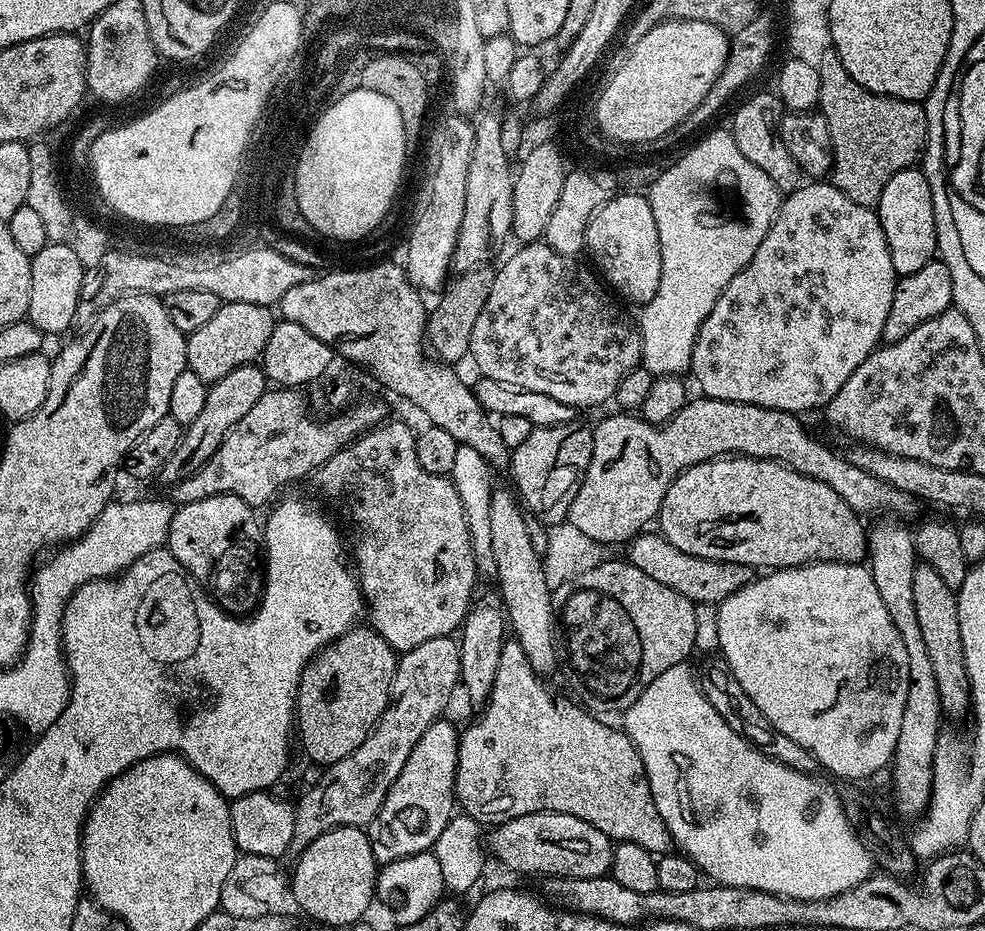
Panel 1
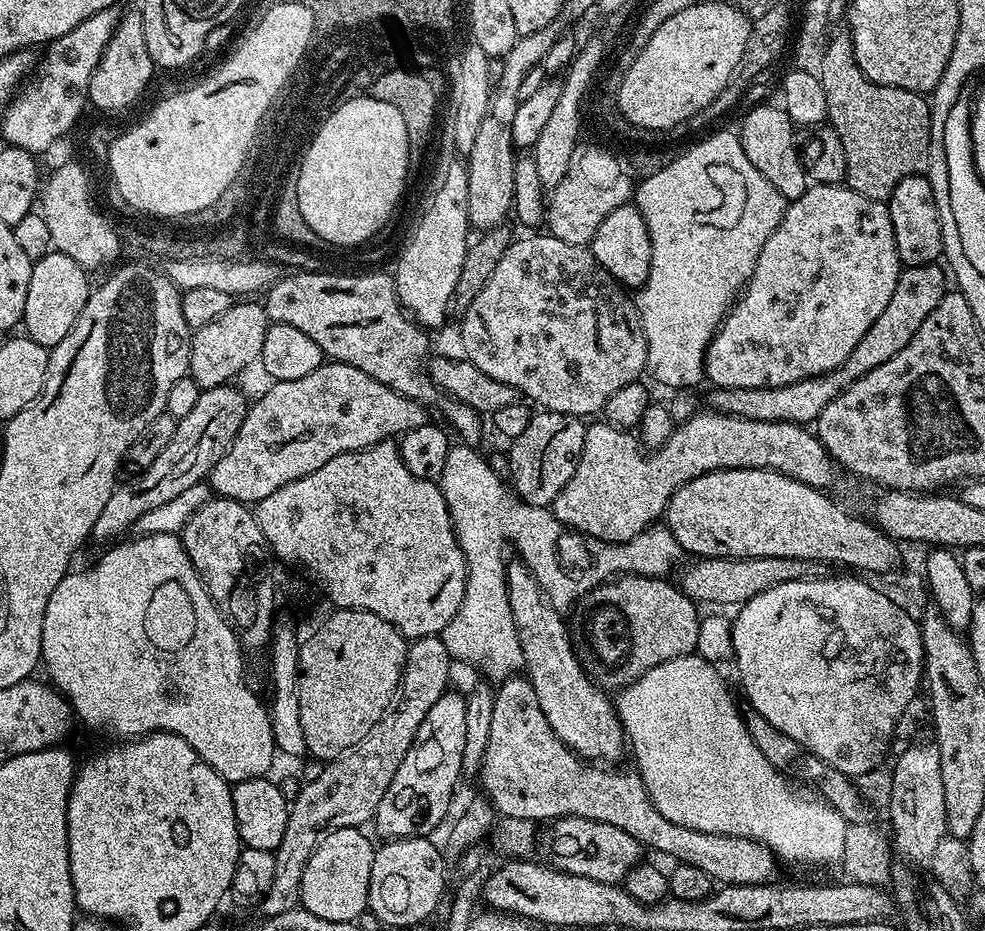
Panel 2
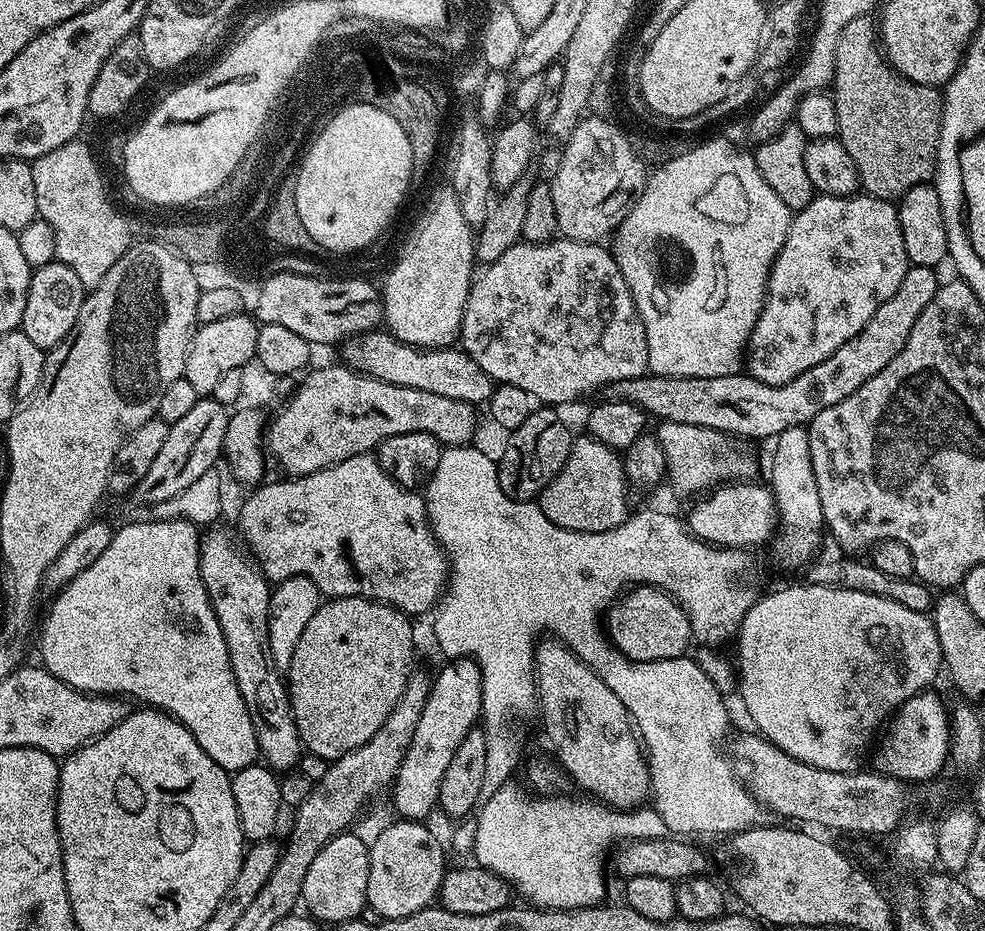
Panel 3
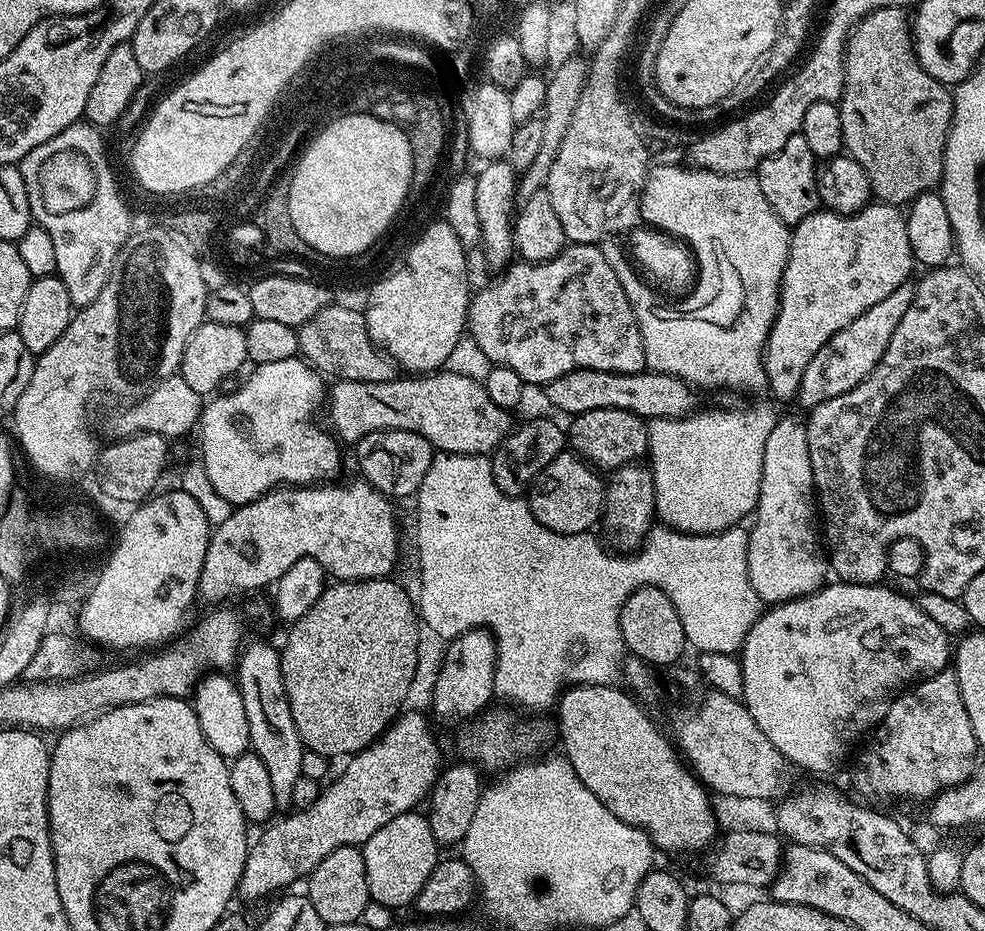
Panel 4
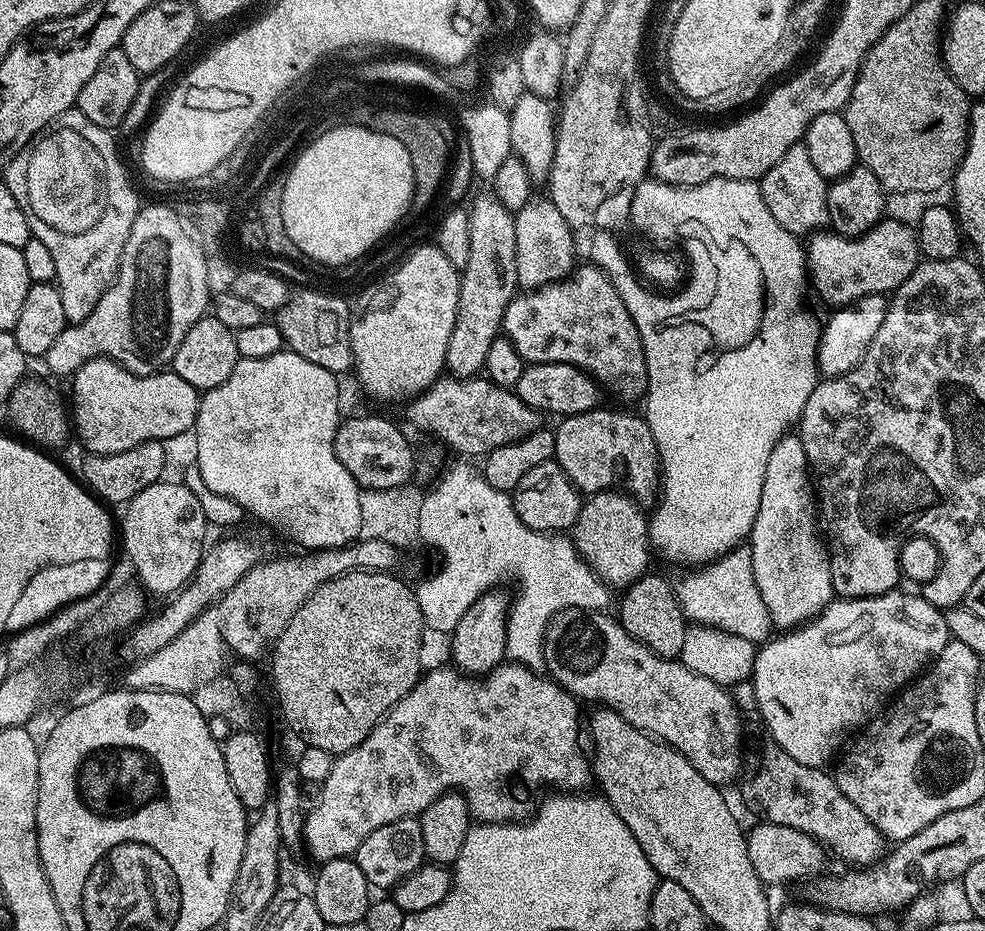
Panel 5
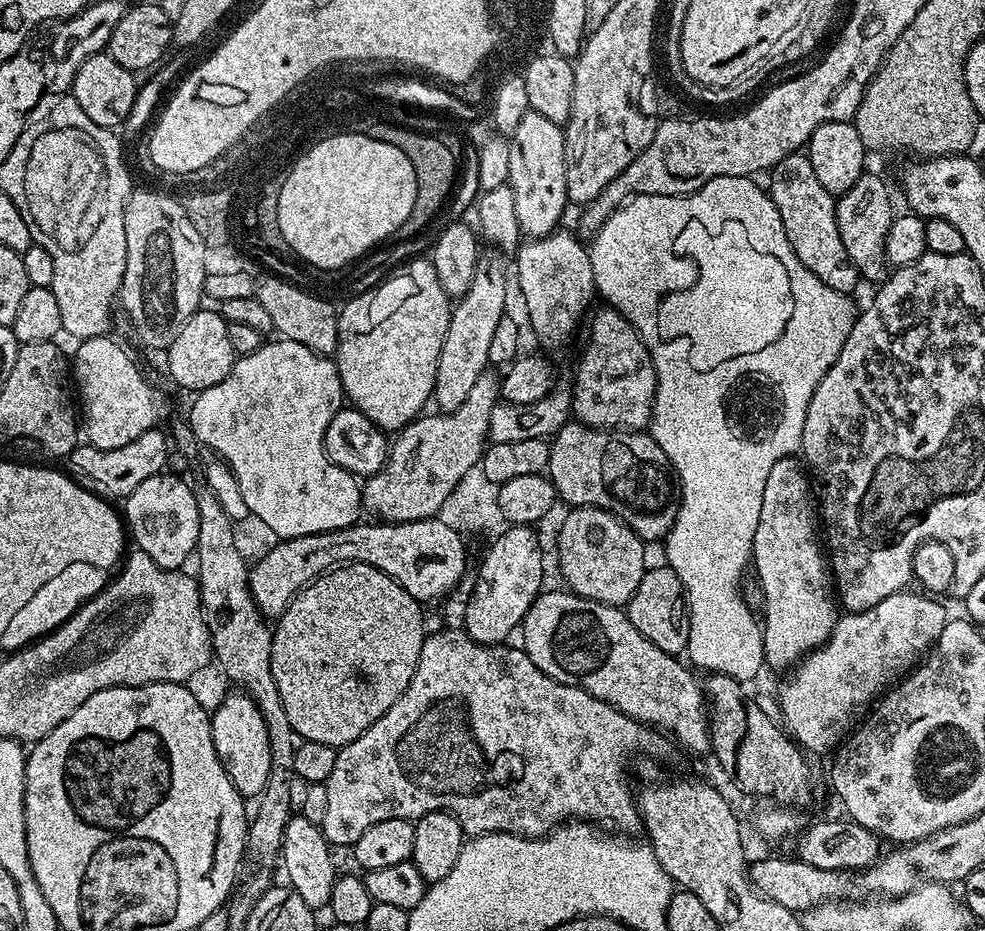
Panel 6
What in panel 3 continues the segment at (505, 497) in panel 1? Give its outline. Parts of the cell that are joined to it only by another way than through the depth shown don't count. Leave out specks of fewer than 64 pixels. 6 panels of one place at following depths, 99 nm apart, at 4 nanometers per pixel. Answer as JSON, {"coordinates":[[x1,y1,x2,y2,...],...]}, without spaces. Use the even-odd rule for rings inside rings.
{"coordinates":[[555,638,541,639,536,645,536,695,538,697,538,716,539,719,544,719,544,732,548,735,548,740,552,743,553,750,556,751,557,757,555,756,555,759,566,773,567,779,571,783,573,780,584,791,581,793,587,794,589,797,595,798,597,801,603,802,605,805,617,810,635,810,641,807,642,802,649,799,648,761,644,755,642,741,633,725,632,719,628,716,626,706,622,706,622,702,618,702,618,694,614,694,614,690,610,690,610,686,606,686,606,682,602,682,602,678,598,678,598,674,594,674,594,670,590,670,590,666,586,666,566,645]]}

